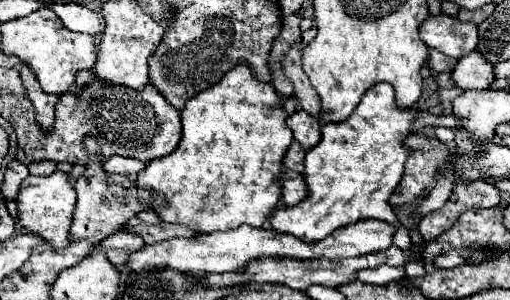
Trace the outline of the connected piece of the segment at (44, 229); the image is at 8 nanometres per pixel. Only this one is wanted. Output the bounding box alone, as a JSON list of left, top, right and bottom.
[17,171,75,249]

